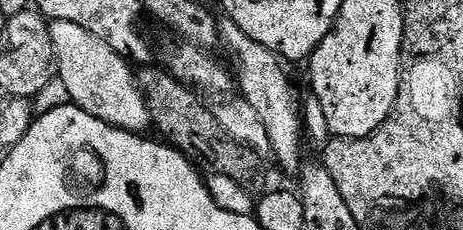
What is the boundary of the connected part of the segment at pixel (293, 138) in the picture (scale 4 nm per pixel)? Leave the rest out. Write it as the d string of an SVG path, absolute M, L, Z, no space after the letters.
M224 16L220 18L220 40L230 53L236 57L238 90L248 103L258 112L262 124L266 124L266 132L270 135L270 148L276 162L286 173L295 175L305 161L304 142L305 127L302 121L302 106L297 100L292 82L288 79L285 63L270 48L262 48L258 40L250 40L234 20Z

